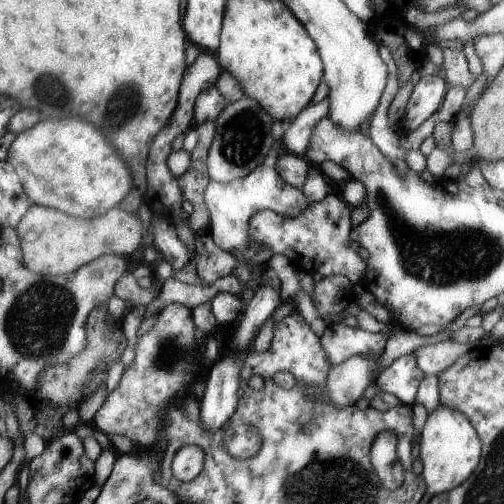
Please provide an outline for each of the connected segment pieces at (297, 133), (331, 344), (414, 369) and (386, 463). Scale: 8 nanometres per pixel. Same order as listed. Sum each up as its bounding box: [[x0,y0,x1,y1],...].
[[280,97,330,158],[319,322,388,366],[376,352,425,407],[372,430,405,491]]

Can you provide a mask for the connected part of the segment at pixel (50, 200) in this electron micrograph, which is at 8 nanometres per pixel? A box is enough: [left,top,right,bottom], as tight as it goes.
[7,118,134,219]

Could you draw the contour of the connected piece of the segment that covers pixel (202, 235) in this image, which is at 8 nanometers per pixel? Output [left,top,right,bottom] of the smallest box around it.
[192,224,238,285]

